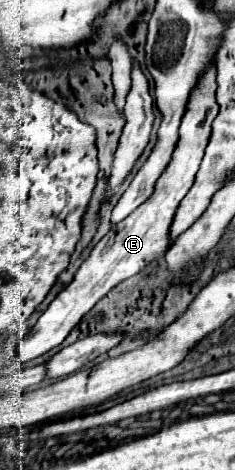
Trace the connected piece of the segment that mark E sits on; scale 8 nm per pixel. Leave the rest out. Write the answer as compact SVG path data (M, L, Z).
M210 66L210 70L206 72L206 78L202 78L202 86L198 86L198 94L190 98L190 110L186 110L186 118L182 118L180 140L174 150L174 162L170 162L170 170L162 174L162 180L158 180L154 194L142 206L138 206L138 210L134 210L122 222L114 224L112 230L94 246L92 254L84 260L74 280L54 298L54 302L38 318L36 326L28 332L24 342L18 346L18 352L16 352L18 362L30 362L50 352L52 348L60 346L64 338L70 334L70 330L80 322L80 318L102 296L106 296L108 290L112 290L116 284L124 282L126 278L142 272L150 262L164 258L166 248L170 246L170 224L174 220L180 200L186 196L186 192L194 184L194 176L198 172L206 142L210 138L212 118L218 114L214 90L216 90L216 74L214 74L214 66Z

